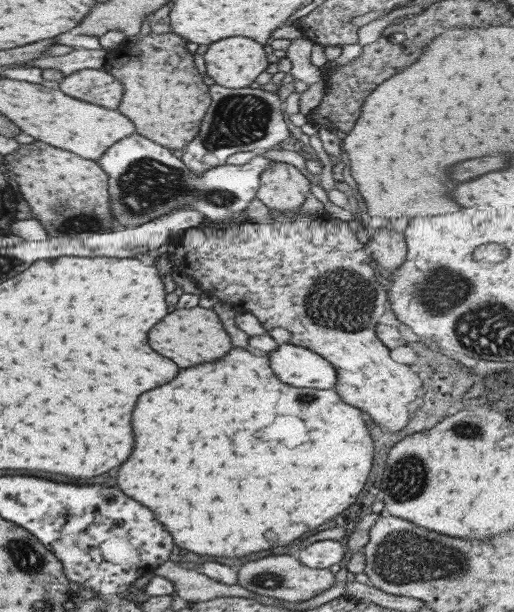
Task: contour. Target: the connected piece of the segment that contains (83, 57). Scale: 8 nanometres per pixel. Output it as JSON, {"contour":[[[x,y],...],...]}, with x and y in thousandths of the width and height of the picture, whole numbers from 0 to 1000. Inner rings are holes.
{"contour":[[[144,78],[134,88],[107,93],[91,92],[39,106],[62,111],[68,109],[80,114],[109,113],[119,118],[123,126],[130,126],[154,114],[195,114],[206,105],[208,95],[210,87],[202,82]]]}

